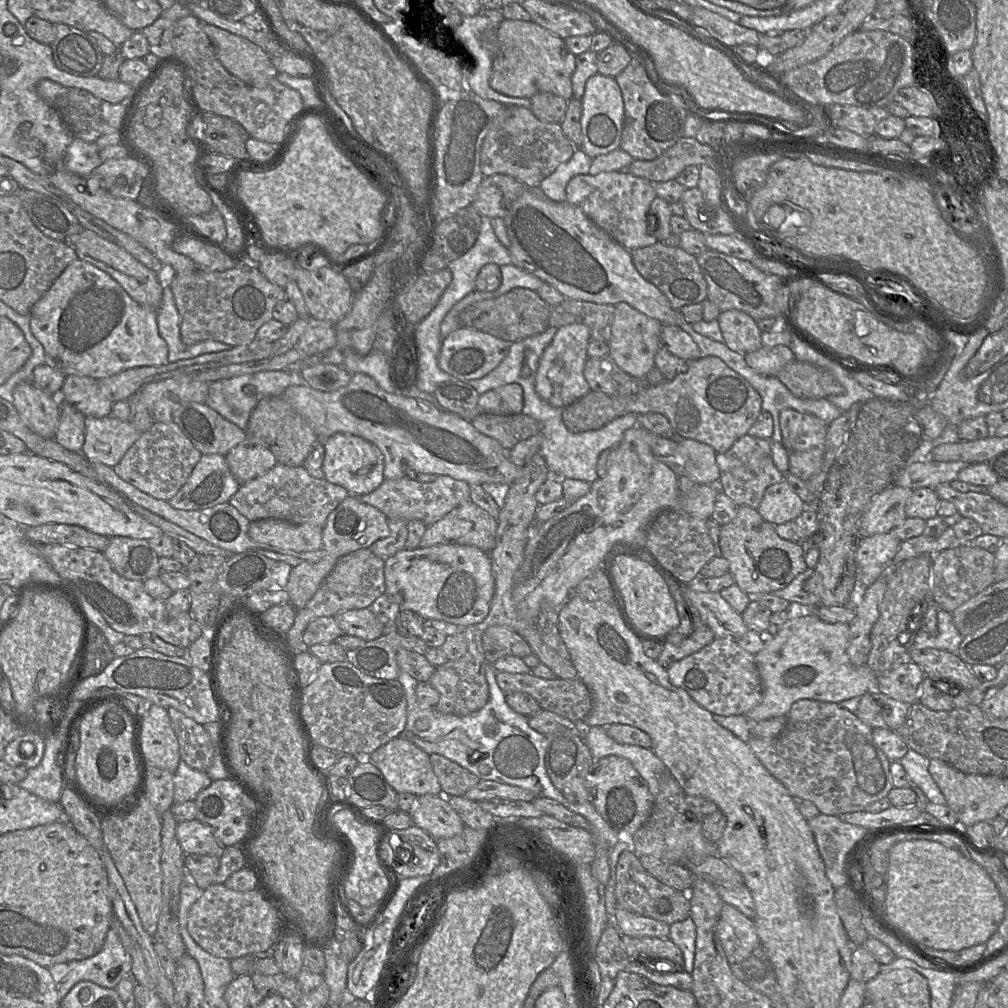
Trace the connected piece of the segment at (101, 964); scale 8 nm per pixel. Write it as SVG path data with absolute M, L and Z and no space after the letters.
M110 928L102 949L94 956L66 963L54 964L48 967L56 984L58 998L62 1000L68 992L81 981L91 981L105 988L116 988L118 983L127 976L131 976L132 958L123 947L118 934Z

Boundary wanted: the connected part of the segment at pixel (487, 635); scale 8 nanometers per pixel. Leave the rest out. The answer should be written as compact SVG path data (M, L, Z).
M501 625L487 628L482 635L482 644L488 664L506 655L522 658L533 653L530 645L518 633Z

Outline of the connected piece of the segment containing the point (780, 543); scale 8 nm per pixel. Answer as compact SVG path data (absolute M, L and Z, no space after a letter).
M747 505L738 506L736 517L721 526L719 545L721 555L729 561L735 584L751 597L781 590L808 569L801 543L781 538L774 524Z

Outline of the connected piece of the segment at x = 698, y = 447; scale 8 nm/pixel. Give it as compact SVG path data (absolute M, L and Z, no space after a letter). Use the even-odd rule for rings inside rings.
M690 438L681 439L677 444L686 456L684 471L680 476L686 476L697 484L710 484L719 480L717 452L710 445Z

